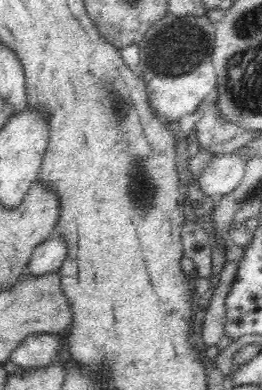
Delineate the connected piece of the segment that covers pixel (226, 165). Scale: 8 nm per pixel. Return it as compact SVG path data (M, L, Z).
M235 153L219 155L212 159L201 173L198 183L208 196L219 194L223 197L240 184L245 175L246 162Z

